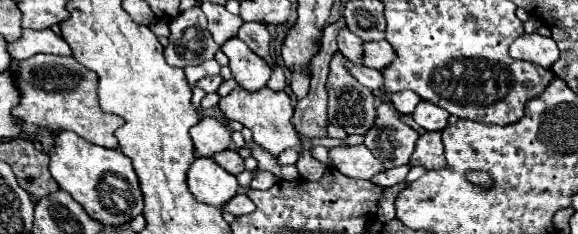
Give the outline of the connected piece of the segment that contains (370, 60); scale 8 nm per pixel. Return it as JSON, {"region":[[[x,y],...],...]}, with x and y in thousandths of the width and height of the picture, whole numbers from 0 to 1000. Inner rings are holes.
{"region":[[[668,171],[630,179],[630,282],[647,299],[664,299],[682,256],[685,256],[685,222]]]}

